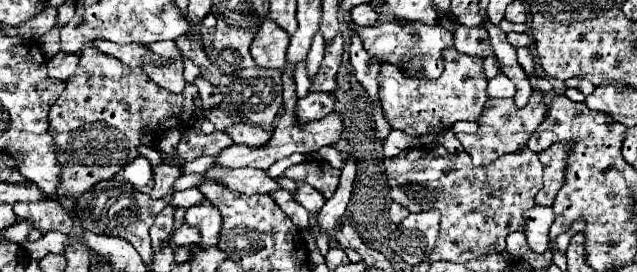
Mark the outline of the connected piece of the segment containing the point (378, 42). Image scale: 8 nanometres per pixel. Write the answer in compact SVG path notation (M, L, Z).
M384 22L378 26L356 26L364 48L376 56L380 62L396 62L406 74L426 74L428 78L438 78L444 70L442 50L452 48L452 32L442 26L426 26L420 22L410 22L408 26L398 26L394 22Z

